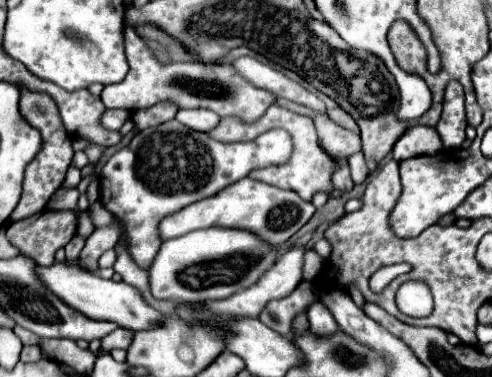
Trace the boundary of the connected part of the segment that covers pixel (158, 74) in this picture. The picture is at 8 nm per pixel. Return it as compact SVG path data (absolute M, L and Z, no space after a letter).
M132 26L124 28L124 46L130 70L122 82L104 86L100 98L106 108L122 108L128 112L136 112L166 100L174 102L178 108L208 108L222 118L236 116L242 122L252 124L258 118L262 118L262 114L276 102L276 96L272 92L248 84L248 80L242 78L232 64L200 64L200 62L160 64L154 52L136 34Z

